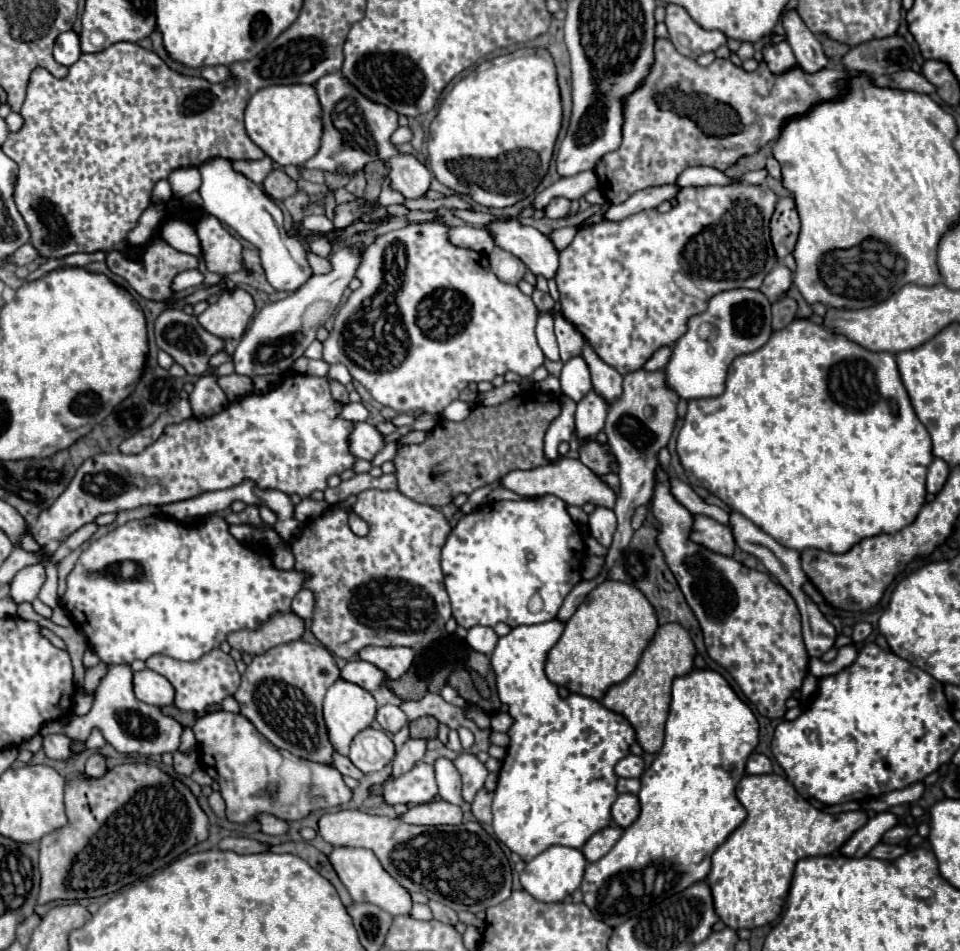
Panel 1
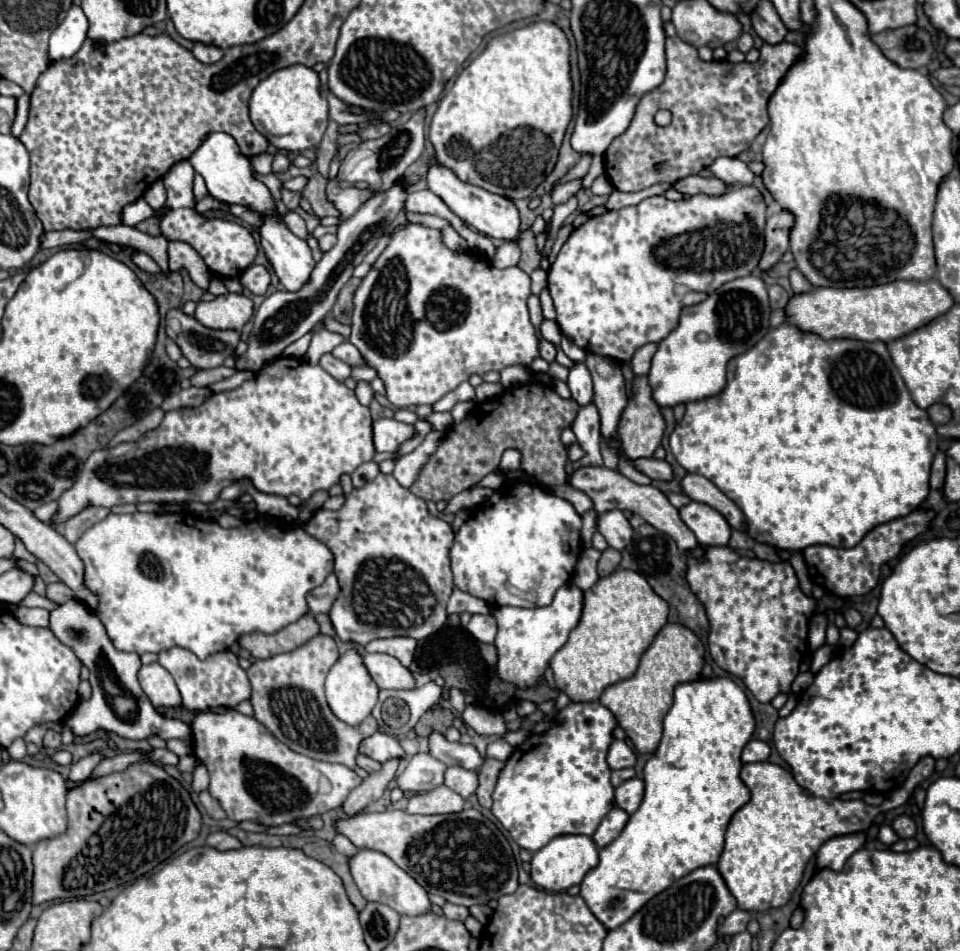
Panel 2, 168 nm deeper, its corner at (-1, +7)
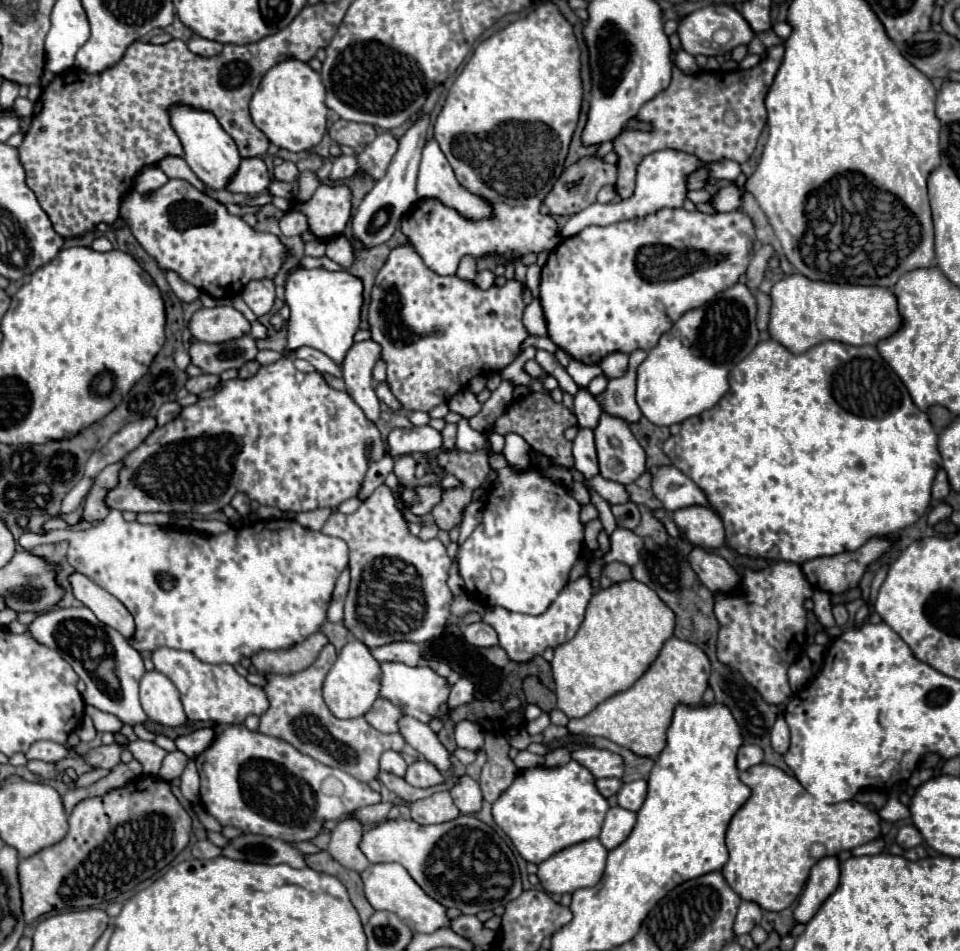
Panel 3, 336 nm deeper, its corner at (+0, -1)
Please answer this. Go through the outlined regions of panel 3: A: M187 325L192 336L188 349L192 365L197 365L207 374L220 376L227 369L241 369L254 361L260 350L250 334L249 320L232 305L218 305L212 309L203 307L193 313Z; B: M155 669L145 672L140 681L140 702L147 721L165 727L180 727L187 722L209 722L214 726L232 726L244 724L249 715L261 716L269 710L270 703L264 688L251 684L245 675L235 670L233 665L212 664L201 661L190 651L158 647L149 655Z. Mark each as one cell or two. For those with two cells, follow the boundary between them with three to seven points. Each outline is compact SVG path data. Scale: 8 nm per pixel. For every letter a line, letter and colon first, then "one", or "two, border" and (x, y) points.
A: two, border (249, 334), (242, 334), (236, 338), (225, 340), (222, 343), (205, 342), (192, 338)
B: two, border (154, 670), (162, 672), (178, 690), (180, 703), (188, 721)

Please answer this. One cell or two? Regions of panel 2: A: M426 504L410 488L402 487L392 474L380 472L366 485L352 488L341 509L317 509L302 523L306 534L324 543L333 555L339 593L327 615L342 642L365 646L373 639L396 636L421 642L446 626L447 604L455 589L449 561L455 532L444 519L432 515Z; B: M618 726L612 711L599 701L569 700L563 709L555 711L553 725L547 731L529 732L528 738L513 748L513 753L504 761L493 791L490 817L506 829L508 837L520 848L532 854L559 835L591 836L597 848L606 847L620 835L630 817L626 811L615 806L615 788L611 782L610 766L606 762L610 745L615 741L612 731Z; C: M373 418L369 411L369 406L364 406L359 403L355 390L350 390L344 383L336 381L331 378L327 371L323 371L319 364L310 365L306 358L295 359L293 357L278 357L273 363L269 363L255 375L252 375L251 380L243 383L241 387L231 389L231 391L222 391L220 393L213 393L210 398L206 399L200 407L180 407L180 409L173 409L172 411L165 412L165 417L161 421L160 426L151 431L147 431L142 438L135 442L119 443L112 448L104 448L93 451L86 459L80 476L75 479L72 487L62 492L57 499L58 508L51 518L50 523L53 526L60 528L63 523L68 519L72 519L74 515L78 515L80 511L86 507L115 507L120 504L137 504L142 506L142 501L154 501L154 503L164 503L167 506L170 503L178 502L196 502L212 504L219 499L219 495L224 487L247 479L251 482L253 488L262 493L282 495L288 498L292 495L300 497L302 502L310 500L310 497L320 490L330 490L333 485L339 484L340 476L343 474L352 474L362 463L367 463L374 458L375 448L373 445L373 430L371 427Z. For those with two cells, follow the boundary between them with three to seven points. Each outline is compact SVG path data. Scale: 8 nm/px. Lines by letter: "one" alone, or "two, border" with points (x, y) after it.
A: one
B: two, border (614, 805), (597, 824), (591, 835)
C: one

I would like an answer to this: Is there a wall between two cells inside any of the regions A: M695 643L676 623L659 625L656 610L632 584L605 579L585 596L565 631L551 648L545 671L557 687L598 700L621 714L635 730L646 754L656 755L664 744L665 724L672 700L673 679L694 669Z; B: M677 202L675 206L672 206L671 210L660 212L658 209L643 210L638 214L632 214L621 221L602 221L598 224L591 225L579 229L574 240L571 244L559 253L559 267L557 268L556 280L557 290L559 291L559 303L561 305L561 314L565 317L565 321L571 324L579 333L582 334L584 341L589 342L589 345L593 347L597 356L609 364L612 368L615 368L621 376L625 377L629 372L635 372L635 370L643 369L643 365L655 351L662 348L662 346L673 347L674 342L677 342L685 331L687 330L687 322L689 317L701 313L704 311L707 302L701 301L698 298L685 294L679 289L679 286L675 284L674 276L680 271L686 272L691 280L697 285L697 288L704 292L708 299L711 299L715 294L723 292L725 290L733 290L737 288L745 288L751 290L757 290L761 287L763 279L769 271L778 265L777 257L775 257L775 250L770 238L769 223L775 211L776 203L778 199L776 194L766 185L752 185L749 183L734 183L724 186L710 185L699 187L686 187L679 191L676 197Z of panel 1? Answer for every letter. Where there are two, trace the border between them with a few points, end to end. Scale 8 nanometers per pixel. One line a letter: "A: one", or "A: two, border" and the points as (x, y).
A: two, border (659, 625), (644, 648), (634, 670), (620, 682), (615, 683), (600, 701)
B: one

